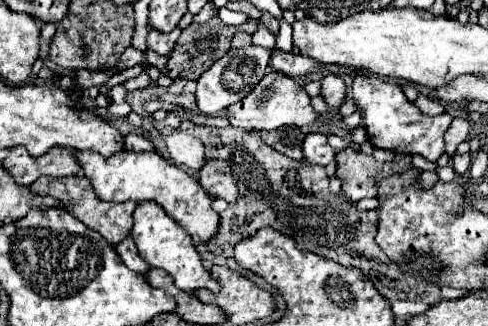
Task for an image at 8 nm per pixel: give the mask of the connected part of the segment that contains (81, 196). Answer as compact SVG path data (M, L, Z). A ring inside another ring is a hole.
M43 176L43 178L35 180L35 184L31 184L29 190L35 192L35 194L39 194L39 196L51 196L51 198L61 200L61 208L69 210L85 226L89 226L91 230L99 232L109 244L121 242L129 234L129 230L133 226L131 214L137 208L137 204L135 202L111 204L111 202L103 202L103 200L95 198L91 182L87 178L83 178L83 176L65 176L65 178L47 178L47 176ZM53 186L55 186L55 190L53 190Z

